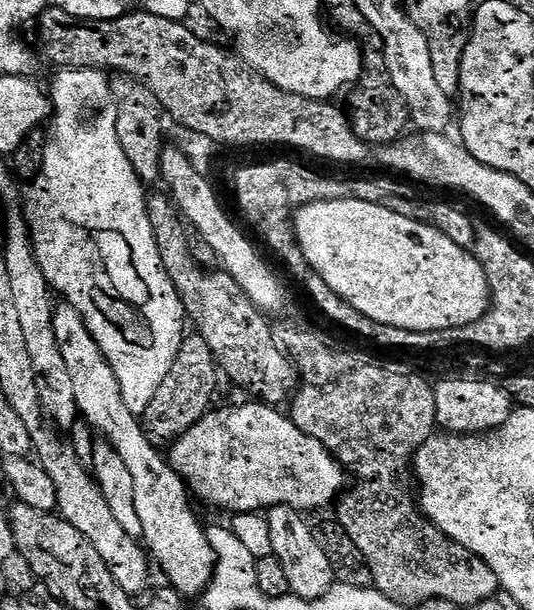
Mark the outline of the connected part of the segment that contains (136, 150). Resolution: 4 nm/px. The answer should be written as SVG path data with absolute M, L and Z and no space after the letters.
M115 74L110 79L111 91L113 92L114 103L117 104L117 138L125 156L133 165L134 171L144 182L144 185L151 186L151 183L158 183L162 179L160 172L161 152L165 145L163 139L163 118L165 111L157 96L145 88L135 78L128 74Z

